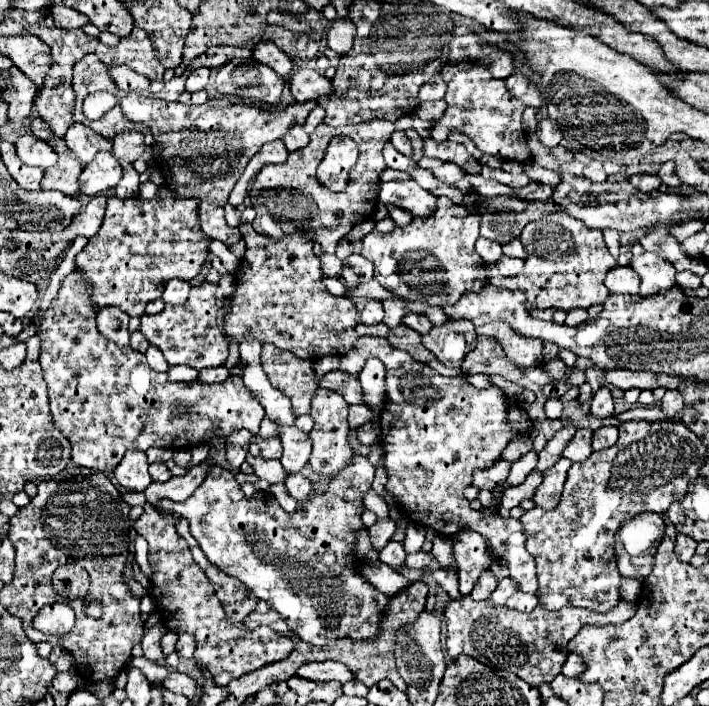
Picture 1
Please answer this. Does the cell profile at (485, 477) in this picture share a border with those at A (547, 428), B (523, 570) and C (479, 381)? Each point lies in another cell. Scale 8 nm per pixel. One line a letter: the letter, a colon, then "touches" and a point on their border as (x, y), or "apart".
A: apart
B: touches (483, 469)
C: apart

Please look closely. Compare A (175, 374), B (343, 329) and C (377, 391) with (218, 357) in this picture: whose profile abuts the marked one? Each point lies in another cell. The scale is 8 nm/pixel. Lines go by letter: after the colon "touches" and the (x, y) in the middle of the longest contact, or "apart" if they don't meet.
A: touches (186, 365)
B: touches (222, 330)
C: apart

